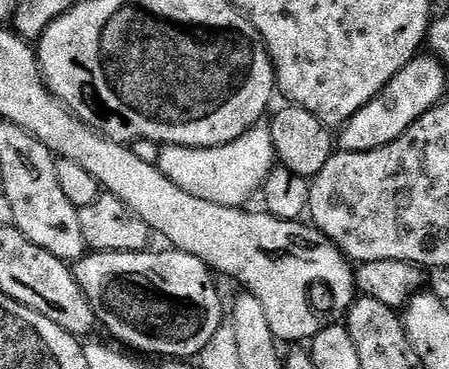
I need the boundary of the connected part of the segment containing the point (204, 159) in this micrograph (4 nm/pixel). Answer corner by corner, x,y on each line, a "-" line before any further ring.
253,128
241,138
220,148
190,148
165,145
158,165
170,181
201,201
226,207
243,207
250,194
259,191
274,164
274,146
267,133

